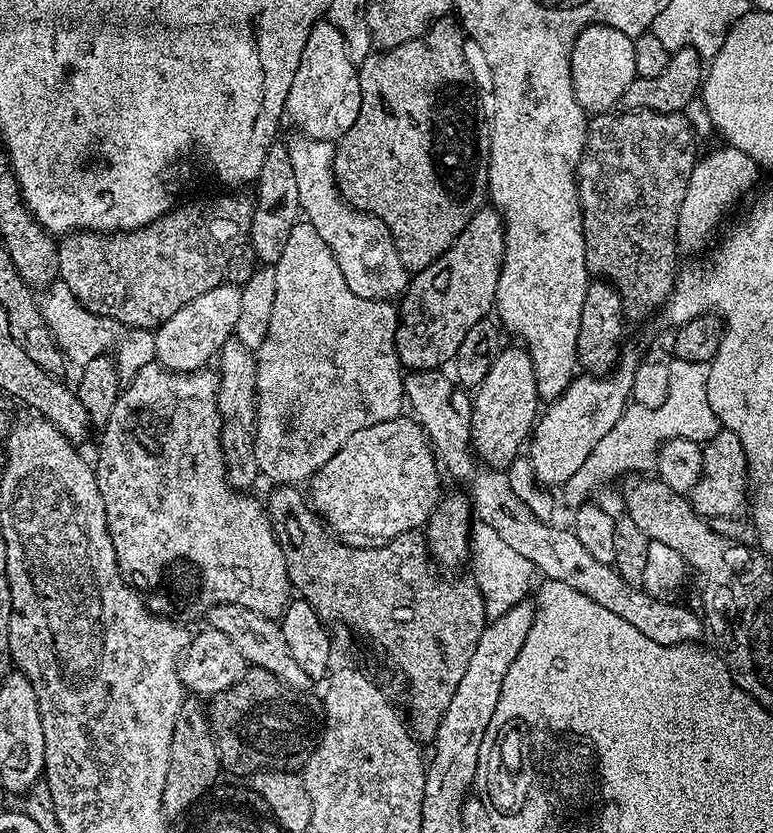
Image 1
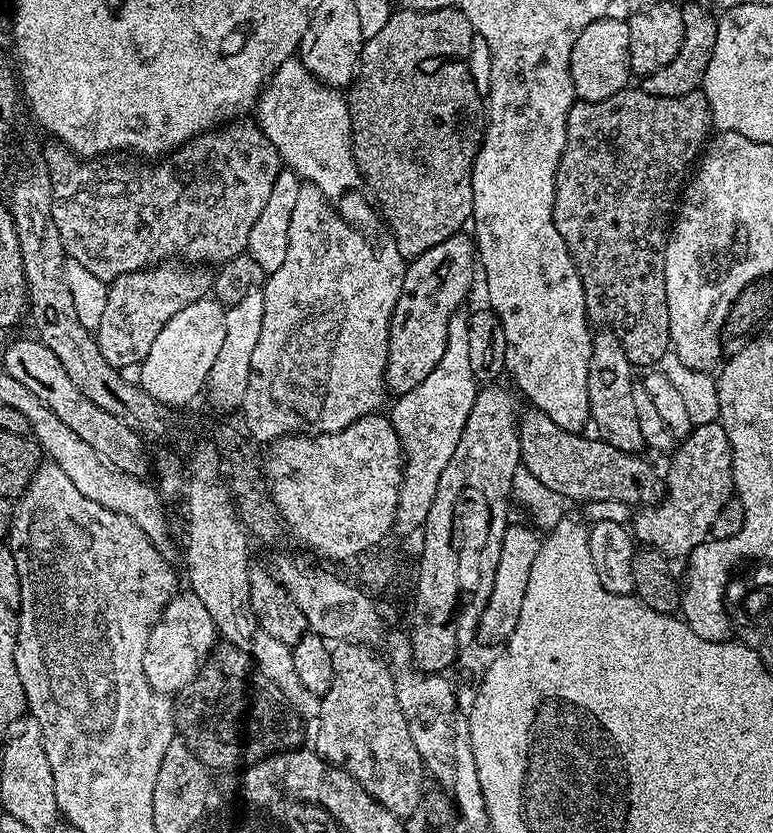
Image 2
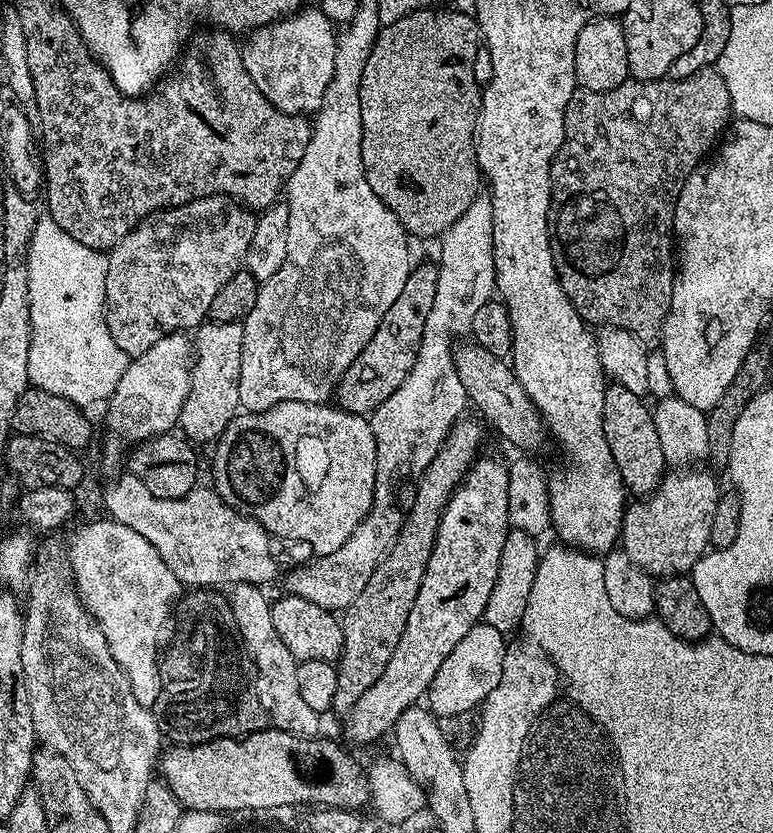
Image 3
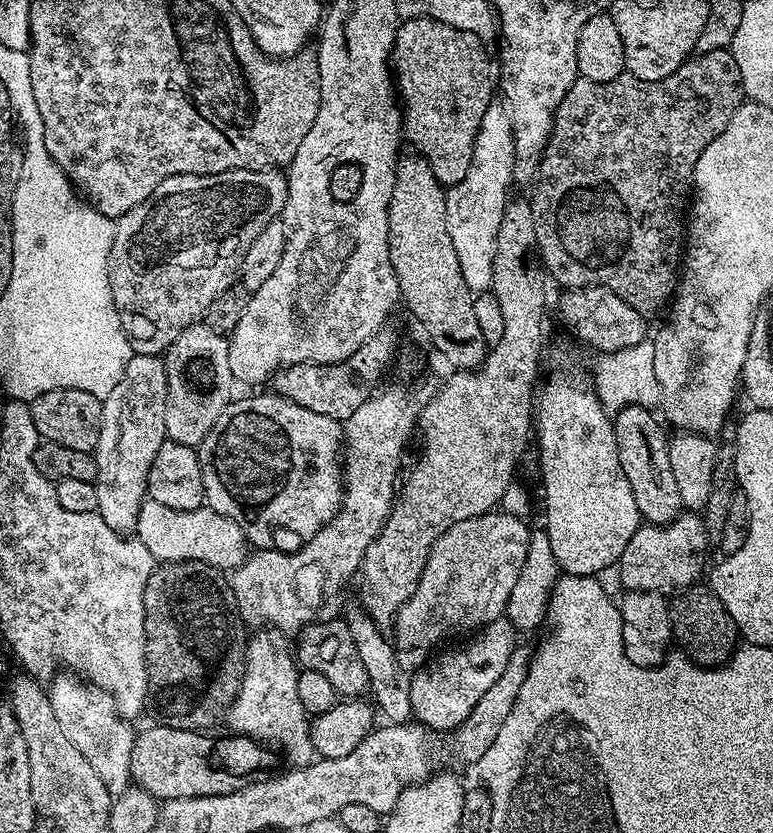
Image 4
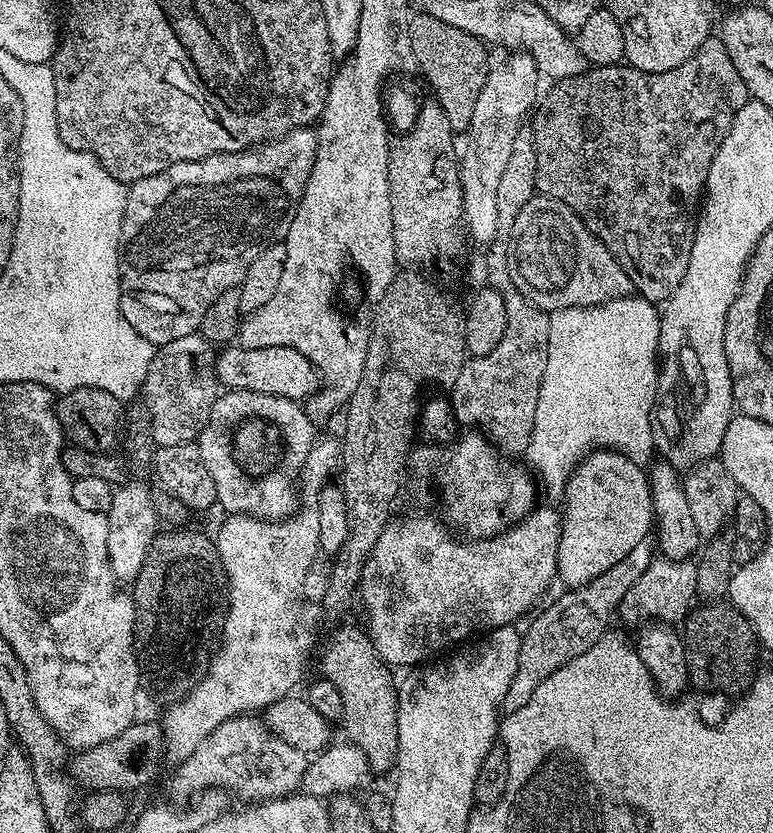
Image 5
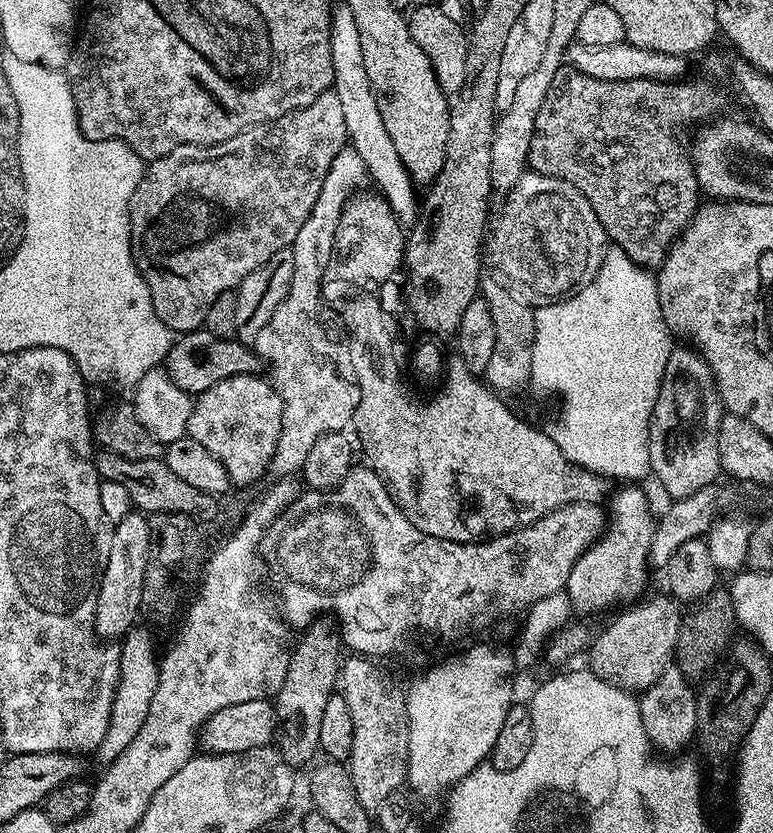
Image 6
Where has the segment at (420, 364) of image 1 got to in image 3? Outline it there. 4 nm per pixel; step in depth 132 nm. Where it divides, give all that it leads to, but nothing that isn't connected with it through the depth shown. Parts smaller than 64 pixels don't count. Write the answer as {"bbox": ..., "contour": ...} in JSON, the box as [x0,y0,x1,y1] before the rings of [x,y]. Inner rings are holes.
{"bbox":[334,264,438,417],"contour":[[[424,264],[421,268],[413,267],[406,278],[406,286],[402,286],[402,294],[386,310],[386,318],[374,330],[370,342],[354,358],[354,362],[345,370],[340,383],[336,385],[334,400],[346,412],[353,412],[355,416],[367,417],[375,412],[410,374],[416,365],[416,355],[426,330],[426,318],[430,318],[430,310],[434,306],[436,297],[436,278],[438,272],[435,267]]]}

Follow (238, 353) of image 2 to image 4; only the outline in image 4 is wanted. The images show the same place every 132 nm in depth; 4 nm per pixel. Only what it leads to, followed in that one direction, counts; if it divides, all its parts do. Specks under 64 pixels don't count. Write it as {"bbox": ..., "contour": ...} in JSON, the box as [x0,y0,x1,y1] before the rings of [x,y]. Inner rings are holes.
{"bbox":[162,322,234,448],"contour":[[[201,322],[192,324],[162,356],[166,370],[166,437],[196,448],[218,422],[222,410],[233,399],[234,381],[230,370],[230,350],[225,337],[214,334]]]}

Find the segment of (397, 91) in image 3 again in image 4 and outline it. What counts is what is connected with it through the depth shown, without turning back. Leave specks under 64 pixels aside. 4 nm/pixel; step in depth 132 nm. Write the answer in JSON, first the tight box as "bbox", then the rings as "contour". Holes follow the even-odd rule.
{"bbox":[391,18,494,186],"contour":[[[414,18],[413,20],[400,20],[396,37],[394,38],[394,46],[392,47],[391,67],[394,69],[394,84],[404,96],[404,128],[402,127],[402,136],[405,141],[408,140],[413,144],[415,151],[423,156],[425,162],[430,166],[430,170],[434,170],[436,180],[439,184],[451,186],[462,182],[462,178],[466,178],[466,170],[470,170],[470,162],[474,154],[474,142],[478,138],[478,126],[482,126],[482,118],[486,114],[486,110],[494,103],[492,96],[492,88],[494,92],[494,64],[488,61],[488,52],[485,41],[479,40],[474,34],[470,34],[466,30],[458,30],[454,26],[446,26],[446,22],[438,22],[430,18]]]}

